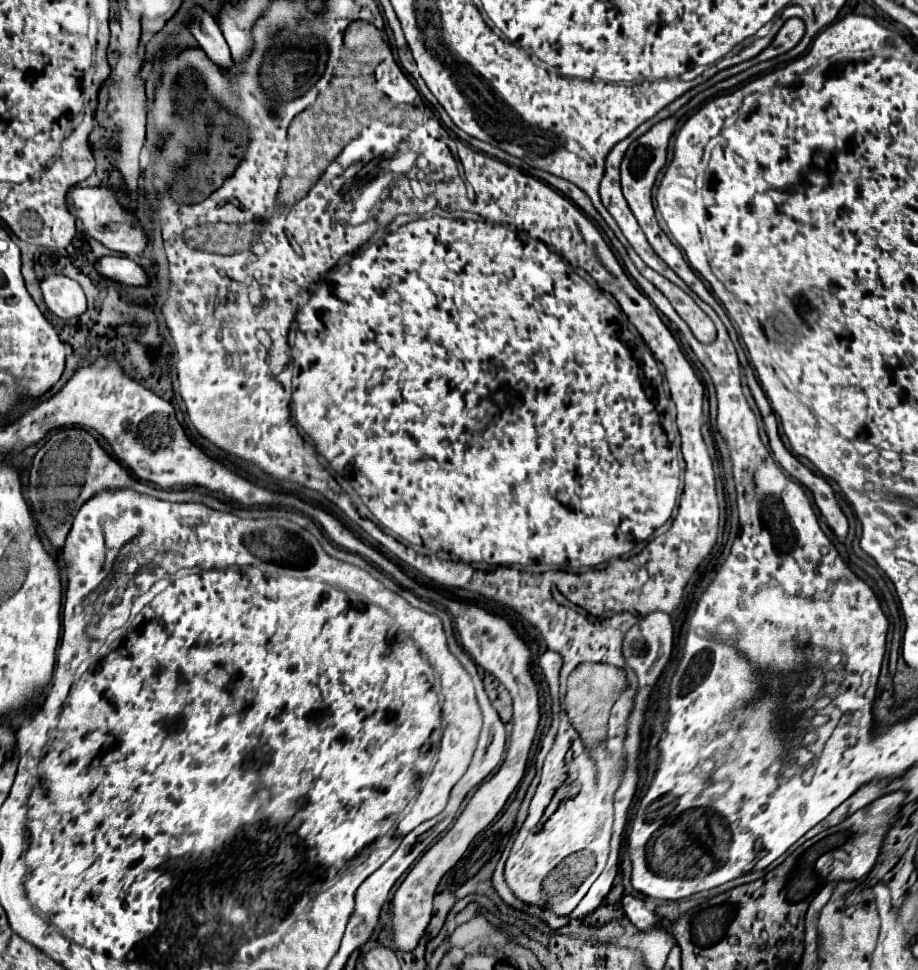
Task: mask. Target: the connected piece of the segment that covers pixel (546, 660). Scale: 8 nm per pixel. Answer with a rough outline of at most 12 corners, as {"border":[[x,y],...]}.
{"border":[[557,652],[539,656],[545,680],[559,680],[563,658]]}

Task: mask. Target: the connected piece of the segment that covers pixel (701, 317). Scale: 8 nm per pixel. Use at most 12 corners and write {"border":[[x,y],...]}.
{"border":[[641,272],[671,302],[701,344],[715,326],[689,294],[657,272]]}

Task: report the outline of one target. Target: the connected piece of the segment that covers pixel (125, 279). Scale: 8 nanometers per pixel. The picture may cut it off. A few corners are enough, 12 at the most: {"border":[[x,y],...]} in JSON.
{"border":[[105,256],[95,264],[101,276],[147,286],[147,272],[131,258]]}

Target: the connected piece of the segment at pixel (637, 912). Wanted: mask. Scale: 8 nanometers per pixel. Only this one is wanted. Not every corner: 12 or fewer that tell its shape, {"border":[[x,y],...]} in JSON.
{"border":[[623,896],[623,910],[639,930],[647,930],[659,918],[645,902]]}

